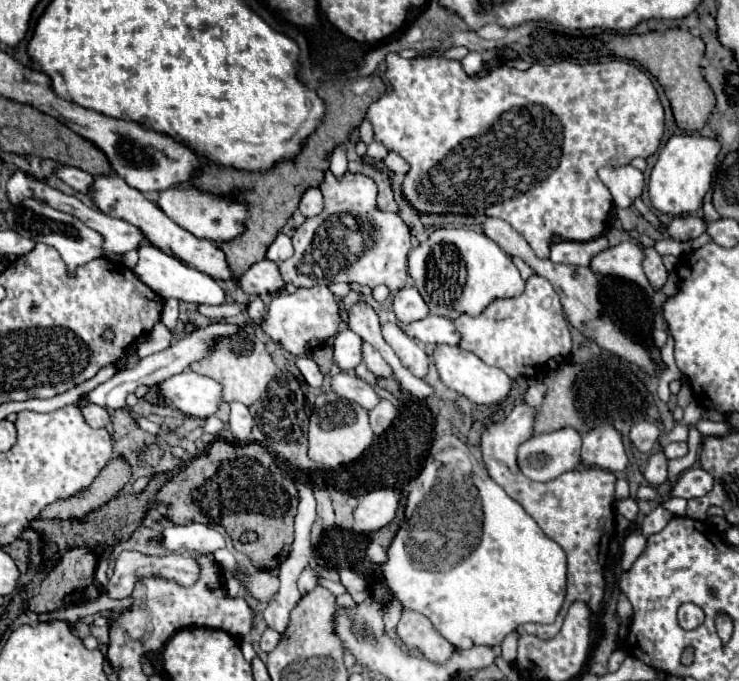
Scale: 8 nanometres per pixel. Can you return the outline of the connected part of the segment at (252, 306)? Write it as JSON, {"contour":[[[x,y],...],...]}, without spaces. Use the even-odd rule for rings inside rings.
{"contour":[[[253,299],[249,305],[247,305],[247,311],[249,311],[249,317],[253,321],[261,321],[265,317],[265,305],[261,299]]]}

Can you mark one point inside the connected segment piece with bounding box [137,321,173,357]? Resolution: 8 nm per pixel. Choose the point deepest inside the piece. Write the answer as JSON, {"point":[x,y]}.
{"point":[160,337]}

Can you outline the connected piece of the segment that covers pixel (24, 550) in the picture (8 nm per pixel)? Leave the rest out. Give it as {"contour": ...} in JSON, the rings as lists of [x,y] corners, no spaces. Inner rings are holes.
{"contour":[[[17,539],[17,541],[9,543],[9,545],[1,545],[1,549],[3,549],[19,567],[25,567],[25,565],[27,565],[27,561],[29,561],[29,557],[27,557],[29,547],[27,547],[25,541]]]}

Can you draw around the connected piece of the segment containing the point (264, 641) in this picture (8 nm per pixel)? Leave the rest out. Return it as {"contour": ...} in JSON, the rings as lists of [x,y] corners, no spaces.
{"contour":[[[267,629],[265,633],[263,633],[263,637],[261,637],[261,649],[263,651],[273,651],[275,647],[277,647],[277,643],[279,643],[279,639],[281,639],[281,635],[277,633],[277,631],[273,631],[273,629]]]}

